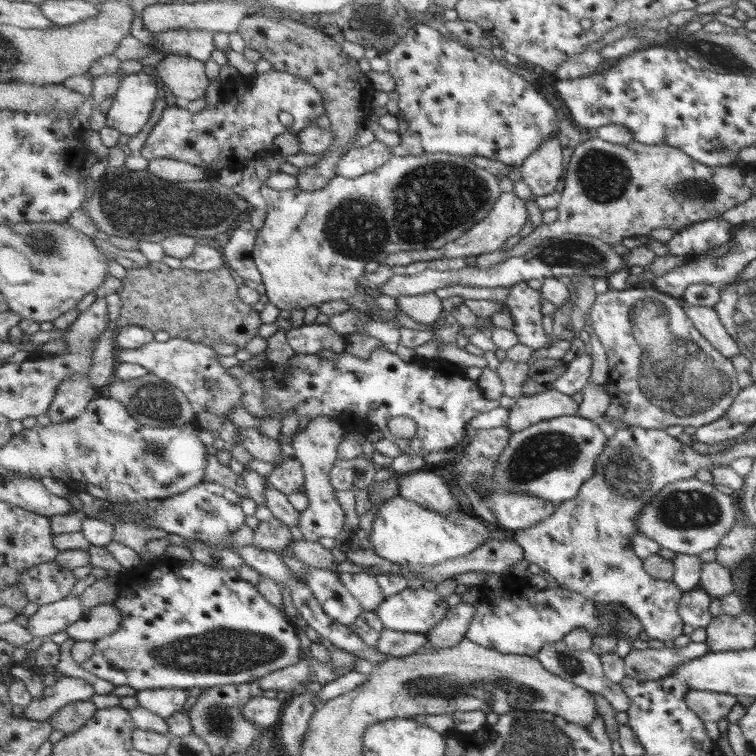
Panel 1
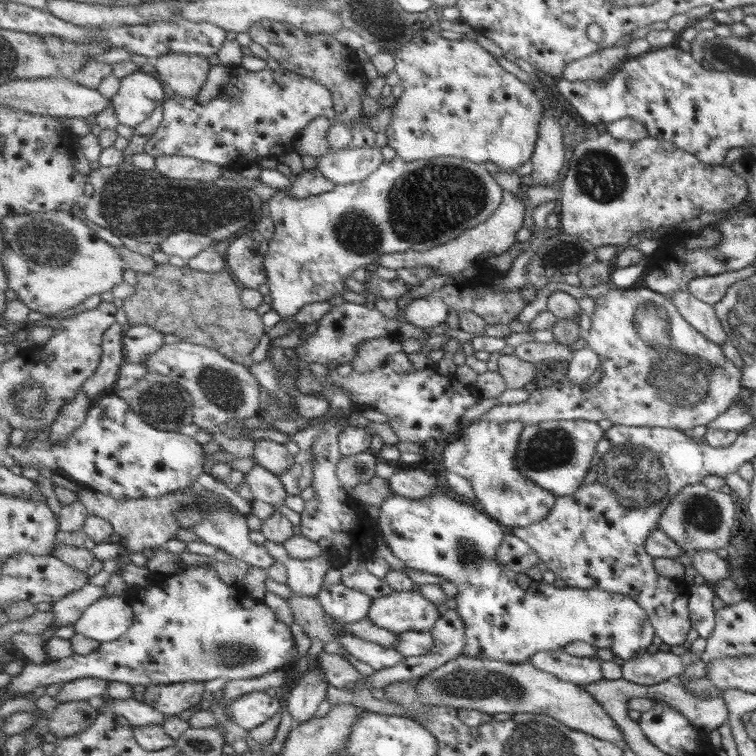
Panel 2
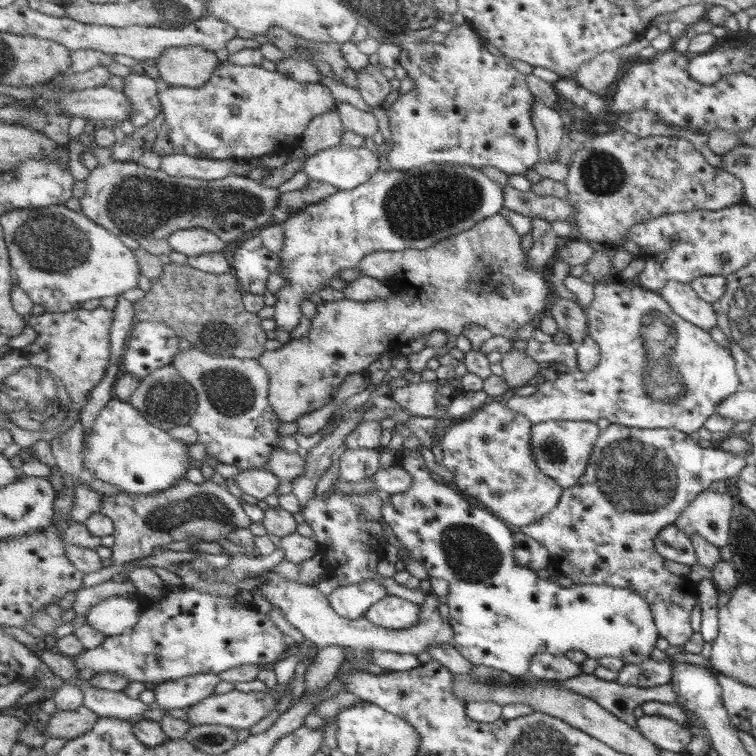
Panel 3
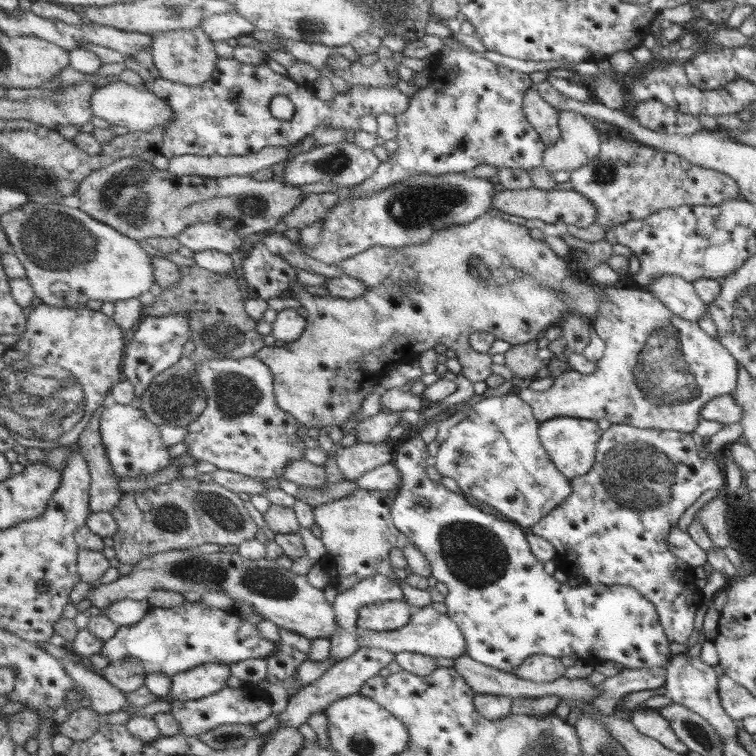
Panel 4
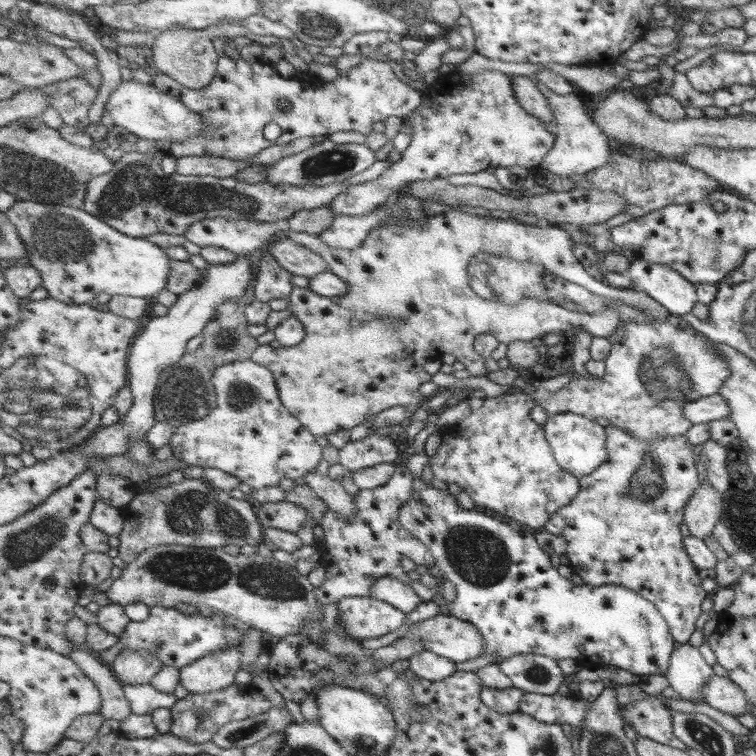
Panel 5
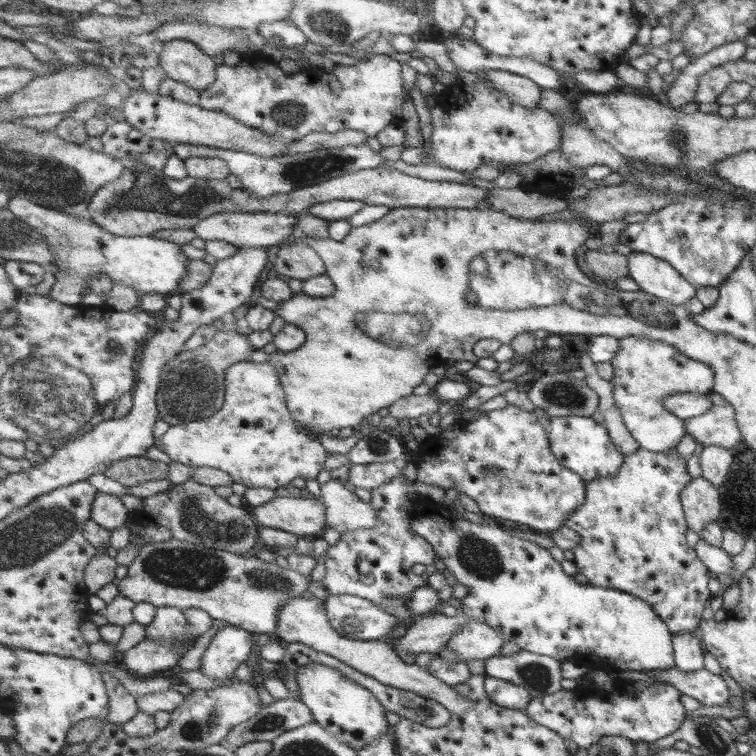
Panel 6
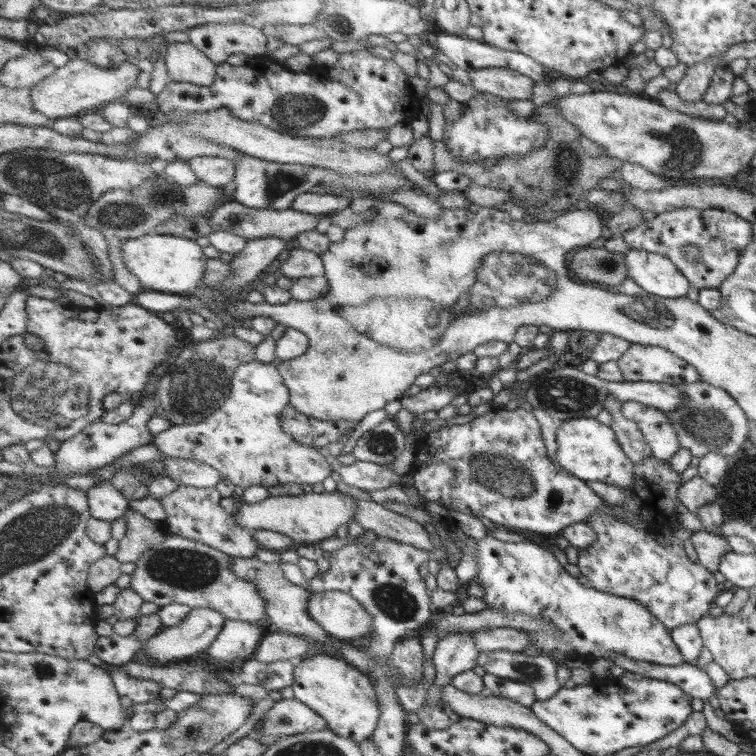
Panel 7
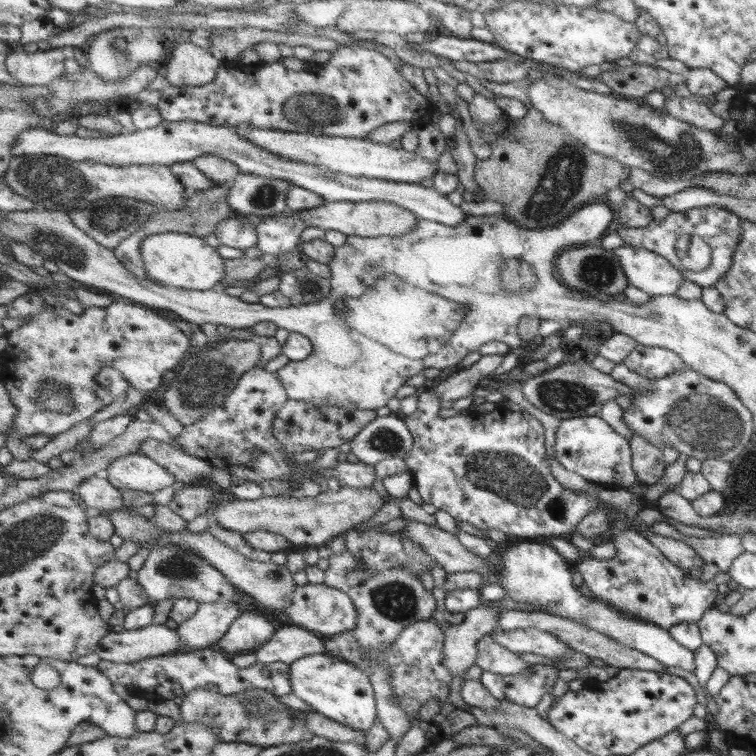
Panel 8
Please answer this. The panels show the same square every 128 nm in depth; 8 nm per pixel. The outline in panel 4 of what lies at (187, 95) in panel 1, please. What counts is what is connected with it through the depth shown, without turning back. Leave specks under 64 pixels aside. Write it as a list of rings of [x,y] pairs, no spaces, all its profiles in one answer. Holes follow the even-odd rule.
[[[200,27],[156,33],[151,54],[161,77],[189,86],[205,85],[214,76],[218,61],[221,59],[215,52],[213,40]]]

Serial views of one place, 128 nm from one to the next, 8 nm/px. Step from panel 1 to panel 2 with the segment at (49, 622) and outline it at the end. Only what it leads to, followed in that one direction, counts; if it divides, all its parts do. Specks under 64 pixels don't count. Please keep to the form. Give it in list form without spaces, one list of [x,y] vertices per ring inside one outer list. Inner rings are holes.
[[[89,583],[75,593],[53,603],[50,612],[55,620],[52,622],[51,629],[74,626],[83,617],[85,610],[103,597],[103,588]]]

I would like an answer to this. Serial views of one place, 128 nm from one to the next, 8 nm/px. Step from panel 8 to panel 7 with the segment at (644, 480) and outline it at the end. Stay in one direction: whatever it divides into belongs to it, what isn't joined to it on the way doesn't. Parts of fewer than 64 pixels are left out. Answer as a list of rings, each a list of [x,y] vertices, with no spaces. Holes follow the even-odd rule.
[[[613,393],[604,405],[604,410],[612,416],[612,428],[618,436],[619,446],[632,463],[641,463],[643,459],[651,457],[651,448],[644,443],[641,431],[632,420],[626,419],[621,414],[622,403]]]

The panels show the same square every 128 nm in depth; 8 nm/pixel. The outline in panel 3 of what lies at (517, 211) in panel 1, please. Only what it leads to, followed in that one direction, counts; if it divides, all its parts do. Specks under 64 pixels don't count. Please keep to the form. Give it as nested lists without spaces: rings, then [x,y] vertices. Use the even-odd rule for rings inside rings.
[[[499,213],[494,217],[478,222],[473,228],[445,238],[426,250],[408,249],[403,251],[380,251],[363,258],[358,267],[362,275],[370,276],[384,284],[399,280],[402,276],[410,288],[404,289],[389,284],[392,291],[385,298],[371,301],[323,301],[316,305],[317,313],[311,318],[311,326],[307,336],[290,340],[283,347],[263,352],[259,362],[270,375],[270,404],[281,422],[295,422],[303,414],[319,410],[330,404],[339,390],[341,382],[360,370],[367,370],[371,362],[379,358],[381,352],[395,348],[399,351],[402,345],[417,337],[429,337],[432,330],[446,330],[450,342],[458,334],[463,334],[467,325],[476,324],[488,328],[493,334],[507,337],[511,340],[519,338],[519,329],[531,323],[537,323],[542,315],[550,310],[555,291],[547,281],[549,271],[531,271],[526,260],[528,252],[523,252],[521,235],[515,232],[515,227],[505,215]],[[495,275],[503,275],[502,284],[495,282]],[[328,401],[330,402],[328,403]]]

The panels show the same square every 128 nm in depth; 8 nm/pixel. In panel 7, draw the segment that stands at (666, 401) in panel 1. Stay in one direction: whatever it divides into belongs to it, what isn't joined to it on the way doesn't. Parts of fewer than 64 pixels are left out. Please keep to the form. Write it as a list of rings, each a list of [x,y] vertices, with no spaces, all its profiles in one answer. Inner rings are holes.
[[[629,343],[617,364],[623,381],[677,385],[701,380],[695,367],[660,346]],[[635,401],[622,403],[621,414],[637,424],[644,443],[651,448],[651,457],[669,460],[679,450],[678,434],[663,411]]]

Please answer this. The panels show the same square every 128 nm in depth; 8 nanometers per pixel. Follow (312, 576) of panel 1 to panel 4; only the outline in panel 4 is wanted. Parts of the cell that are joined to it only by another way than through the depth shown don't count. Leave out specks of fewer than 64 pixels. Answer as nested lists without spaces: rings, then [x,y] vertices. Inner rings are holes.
[[[375,575],[367,577],[361,580],[360,583],[353,585],[353,588],[341,592],[336,596],[334,601],[334,610],[336,617],[338,618],[338,624],[340,625],[339,634],[333,636],[329,640],[329,654],[327,660],[331,662],[339,663],[345,658],[350,658],[355,651],[358,651],[360,647],[357,643],[358,638],[358,621],[359,610],[372,603],[389,602],[390,600],[405,599],[403,595],[403,588],[397,584],[396,580],[392,577],[385,575]]]

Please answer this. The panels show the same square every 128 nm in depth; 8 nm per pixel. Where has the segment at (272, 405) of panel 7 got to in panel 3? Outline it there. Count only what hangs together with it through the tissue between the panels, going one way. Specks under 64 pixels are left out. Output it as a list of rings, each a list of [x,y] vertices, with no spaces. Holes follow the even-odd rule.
[[[190,346],[187,350],[175,353],[175,366],[177,374],[187,380],[198,397],[198,410],[191,421],[191,426],[199,433],[198,442],[205,446],[206,454],[214,457],[219,462],[234,464],[240,471],[251,469],[265,469],[270,464],[271,453],[275,447],[280,446],[281,437],[277,433],[277,425],[281,420],[275,414],[270,404],[270,375],[258,360],[251,358],[242,359],[235,356],[210,355]]]

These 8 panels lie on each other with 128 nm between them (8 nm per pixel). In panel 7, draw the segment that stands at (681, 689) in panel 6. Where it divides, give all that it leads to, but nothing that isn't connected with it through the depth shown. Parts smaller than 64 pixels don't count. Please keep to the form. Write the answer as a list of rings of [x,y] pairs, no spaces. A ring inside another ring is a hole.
[[[618,657],[613,660],[615,665],[621,667],[623,671],[642,675],[644,678],[662,679],[663,681],[673,683],[679,686],[692,698],[699,700],[714,701],[717,687],[711,683],[711,680],[705,675],[705,672],[699,670],[694,665],[683,663],[679,666],[660,666],[647,662],[630,660],[626,657]]]

